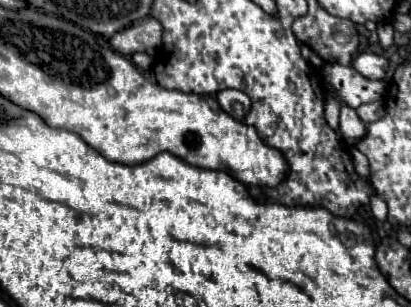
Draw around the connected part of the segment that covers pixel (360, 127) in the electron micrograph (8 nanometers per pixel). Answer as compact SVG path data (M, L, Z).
M341 104L341 116L339 116L339 126L341 126L341 136L349 142L355 144L359 138L365 136L365 124L357 116L353 108L347 104Z

